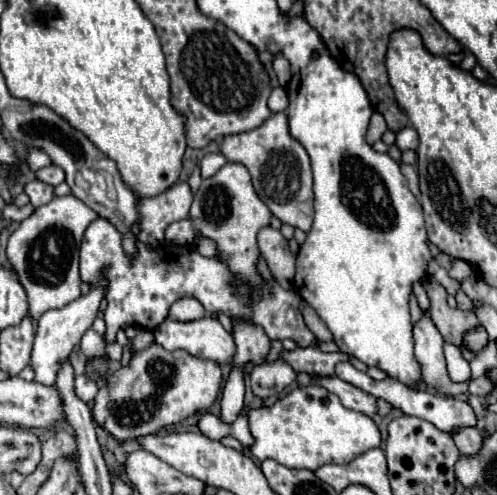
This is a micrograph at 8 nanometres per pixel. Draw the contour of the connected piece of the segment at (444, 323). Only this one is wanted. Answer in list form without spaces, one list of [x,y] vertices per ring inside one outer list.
[[[424,278],[422,286],[430,298],[430,316],[436,324],[436,328],[440,330],[444,342],[454,344],[460,348],[462,356],[472,362],[476,352],[468,352],[468,348],[464,348],[464,336],[468,334],[468,328],[480,328],[480,320],[476,318],[474,312],[462,312],[462,310],[454,310],[446,304],[446,296],[448,292],[434,280],[434,278]]]

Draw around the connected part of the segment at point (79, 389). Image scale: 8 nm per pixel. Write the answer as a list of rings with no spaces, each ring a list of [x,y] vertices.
[[[76,376],[76,384],[74,384],[74,390],[76,390],[76,396],[82,398],[84,402],[90,402],[96,392],[98,392],[98,384],[92,376]]]

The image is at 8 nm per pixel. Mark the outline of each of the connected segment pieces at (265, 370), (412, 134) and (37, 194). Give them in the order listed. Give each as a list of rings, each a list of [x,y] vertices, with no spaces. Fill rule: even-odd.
[[[282,358],[274,360],[274,362],[264,362],[264,364],[256,366],[250,374],[252,392],[262,400],[268,396],[280,394],[294,380],[296,380],[294,368],[288,362],[284,362]]]
[[[402,128],[396,134],[396,142],[394,142],[400,150],[416,150],[418,148],[418,132],[414,128]]]
[[[34,180],[34,182],[28,182],[26,186],[24,186],[24,192],[28,194],[28,198],[30,198],[30,204],[36,208],[36,206],[42,206],[42,204],[48,204],[52,198],[54,198],[54,192],[52,192],[54,188],[52,186],[48,186],[48,184],[44,184],[44,182],[38,182],[38,180]]]

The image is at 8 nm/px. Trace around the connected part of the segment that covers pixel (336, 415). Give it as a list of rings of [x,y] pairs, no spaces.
[[[310,384],[306,388],[296,388],[292,392],[288,392],[284,398],[276,400],[272,406],[258,406],[258,408],[250,408],[246,412],[248,416],[248,424],[250,424],[250,432],[254,436],[254,444],[250,446],[250,452],[262,462],[266,458],[272,458],[276,462],[280,462],[282,466],[288,468],[306,468],[306,470],[316,470],[322,464],[328,462],[350,462],[354,456],[370,450],[370,448],[378,448],[380,446],[380,432],[376,428],[376,424],[372,422],[370,416],[356,412],[356,410],[348,410],[340,404],[340,398],[332,392],[328,392],[326,388],[318,386],[318,384]]]

